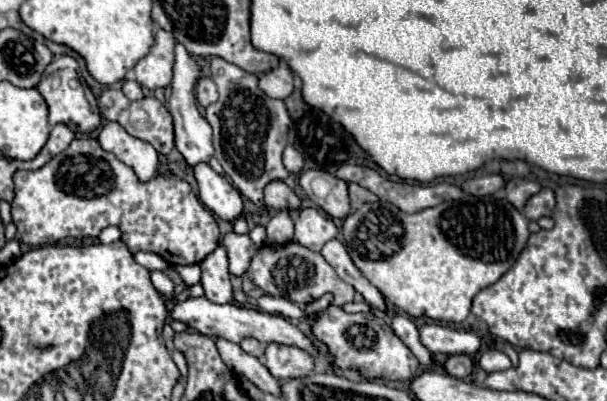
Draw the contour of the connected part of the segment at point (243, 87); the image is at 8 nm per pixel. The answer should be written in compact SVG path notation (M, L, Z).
M212 58L212 80L216 82L220 94L218 102L206 108L206 120L214 130L214 156L222 164L232 184L242 192L242 196L254 202L256 208L264 208L264 188L274 180L288 178L288 170L282 166L282 150L288 138L288 112L284 108L284 102L264 96L264 92L260 92L256 86L258 76L252 76L250 72L244 72L242 68L236 68L234 64L228 64L220 58Z

